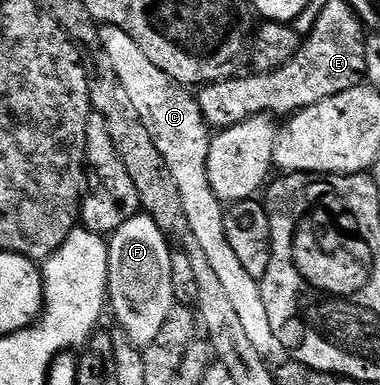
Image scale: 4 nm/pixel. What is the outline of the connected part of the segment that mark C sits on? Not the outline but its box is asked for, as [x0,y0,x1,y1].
[99,26,277,356]

